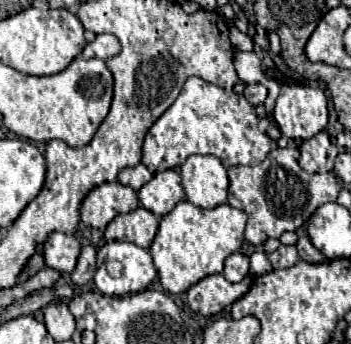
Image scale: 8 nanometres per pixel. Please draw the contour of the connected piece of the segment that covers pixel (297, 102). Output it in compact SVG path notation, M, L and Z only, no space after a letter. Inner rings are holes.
M283 85L273 115L285 137L305 141L325 129L327 97L317 87Z

